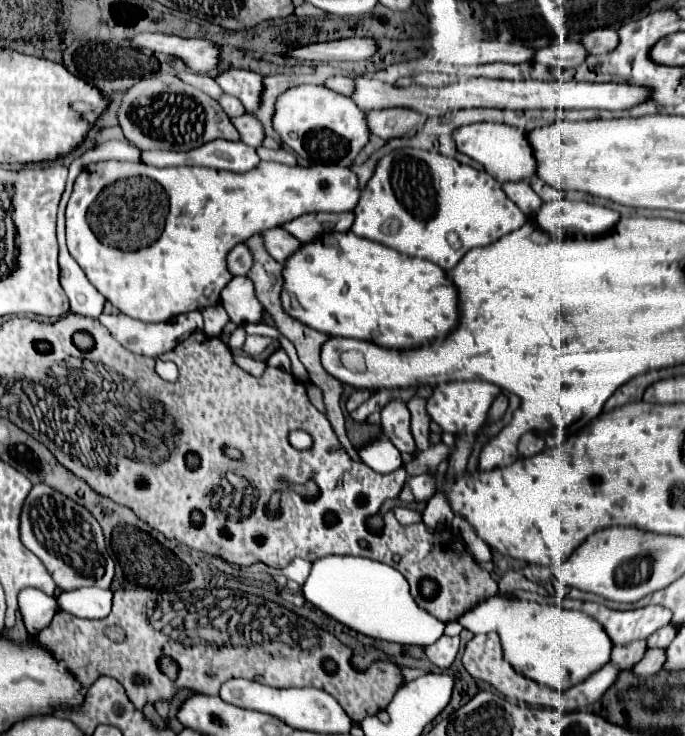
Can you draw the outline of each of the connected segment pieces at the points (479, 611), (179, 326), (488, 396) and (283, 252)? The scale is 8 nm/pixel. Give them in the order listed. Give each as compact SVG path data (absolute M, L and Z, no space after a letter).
M496 595L464 613L458 623L474 635L496 631L502 639L504 655L524 677L560 689L560 693L610 661L612 639L594 617L582 611L566 611L556 605Z
M198 311L182 313L162 323L142 323L128 315L100 315L100 323L112 333L112 337L132 353L158 357L174 349L190 333L186 333L186 317L200 317Z
M452 381L434 387L434 393L426 403L426 411L430 419L442 427L444 433L476 433L486 423L488 409L498 393L500 387L488 381Z
M270 229L268 233L264 233L264 241L268 253L280 263L286 261L292 253L296 253L302 247L302 241L292 237L286 229Z

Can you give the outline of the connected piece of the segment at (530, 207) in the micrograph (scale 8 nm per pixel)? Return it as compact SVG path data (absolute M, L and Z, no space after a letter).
M504 183L502 185L506 195L522 209L522 211L530 211L530 215L538 213L542 199L532 191L532 187L528 183Z

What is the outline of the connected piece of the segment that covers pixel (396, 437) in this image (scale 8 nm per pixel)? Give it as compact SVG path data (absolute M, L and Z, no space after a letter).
M392 399L386 403L382 409L382 429L402 453L416 451L414 439L410 435L410 411L406 401Z

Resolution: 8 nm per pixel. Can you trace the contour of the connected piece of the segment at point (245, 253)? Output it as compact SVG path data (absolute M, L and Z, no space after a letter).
M240 243L232 253L228 253L228 269L232 269L232 275L246 275L252 269L252 251L248 245Z

